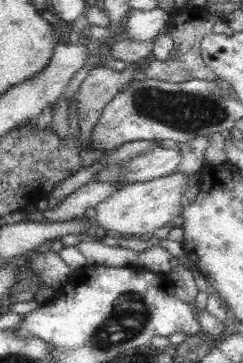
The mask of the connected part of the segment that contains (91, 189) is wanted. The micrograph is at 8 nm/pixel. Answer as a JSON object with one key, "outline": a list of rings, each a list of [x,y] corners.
{"outline":[[[89,182],[69,194],[55,209],[43,212],[44,218],[50,222],[64,222],[84,215],[86,208],[94,208],[96,204],[112,194],[116,189],[122,189],[119,184],[108,182]]]}

